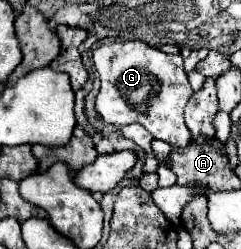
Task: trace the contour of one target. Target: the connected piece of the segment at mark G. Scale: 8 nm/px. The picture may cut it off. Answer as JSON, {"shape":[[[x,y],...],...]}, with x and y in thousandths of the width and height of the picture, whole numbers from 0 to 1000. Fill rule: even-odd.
{"shape":[[[494,165],[402,189],[386,205],[386,253],[419,317],[394,438],[436,494],[477,510],[585,494],[643,558],[734,590],[768,590],[793,566],[793,534],[759,486],[759,446],[801,357],[759,285],[759,229],[743,213],[693,221],[593,165]]]}

